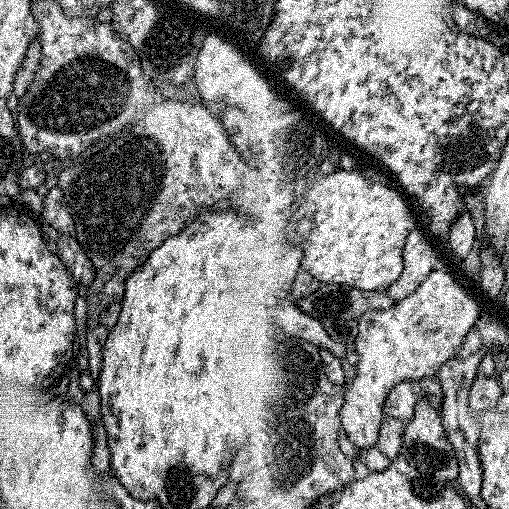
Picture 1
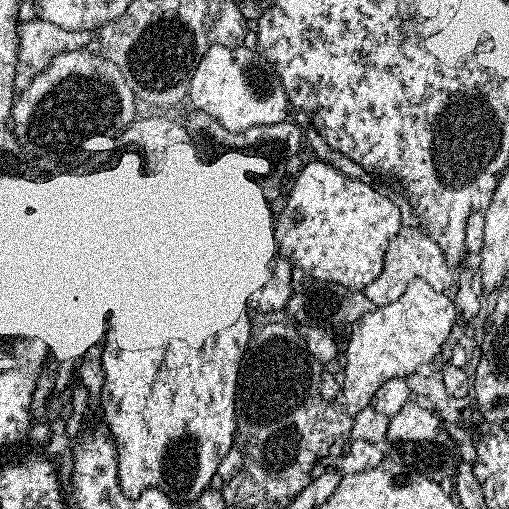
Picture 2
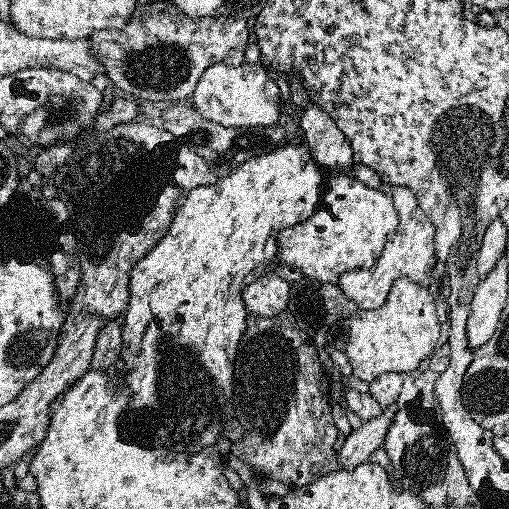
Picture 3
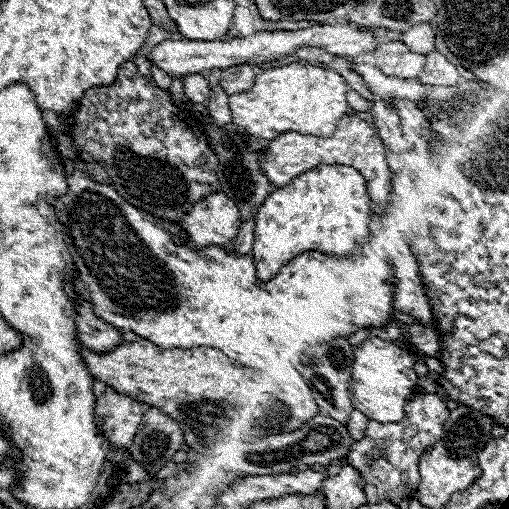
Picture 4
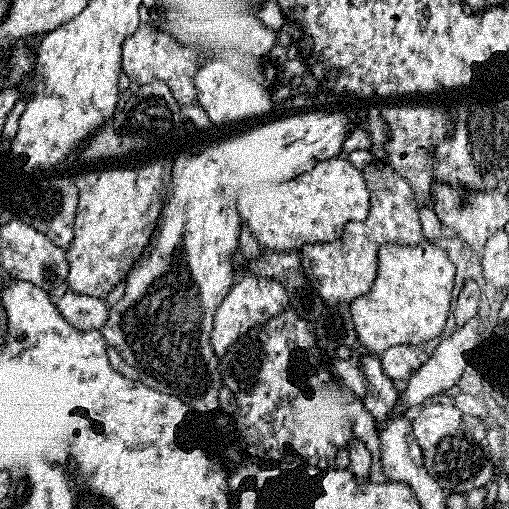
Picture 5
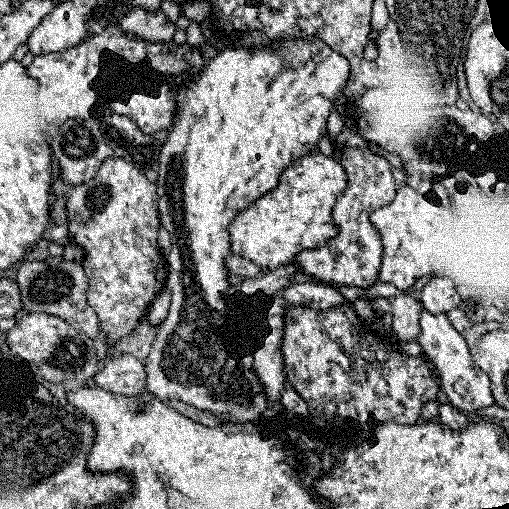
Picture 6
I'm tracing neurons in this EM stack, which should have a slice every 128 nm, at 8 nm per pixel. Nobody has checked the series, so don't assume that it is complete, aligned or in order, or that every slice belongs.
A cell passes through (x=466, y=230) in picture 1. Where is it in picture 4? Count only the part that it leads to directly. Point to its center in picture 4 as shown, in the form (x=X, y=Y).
(x=392, y=59)

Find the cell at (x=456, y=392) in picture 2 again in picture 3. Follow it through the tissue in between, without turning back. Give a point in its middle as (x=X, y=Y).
(x=440, y=360)

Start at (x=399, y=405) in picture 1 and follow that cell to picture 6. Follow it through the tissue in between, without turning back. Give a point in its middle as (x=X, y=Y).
(x=440, y=296)

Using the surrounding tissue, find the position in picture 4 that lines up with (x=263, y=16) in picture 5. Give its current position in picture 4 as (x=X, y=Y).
(x=459, y=414)

